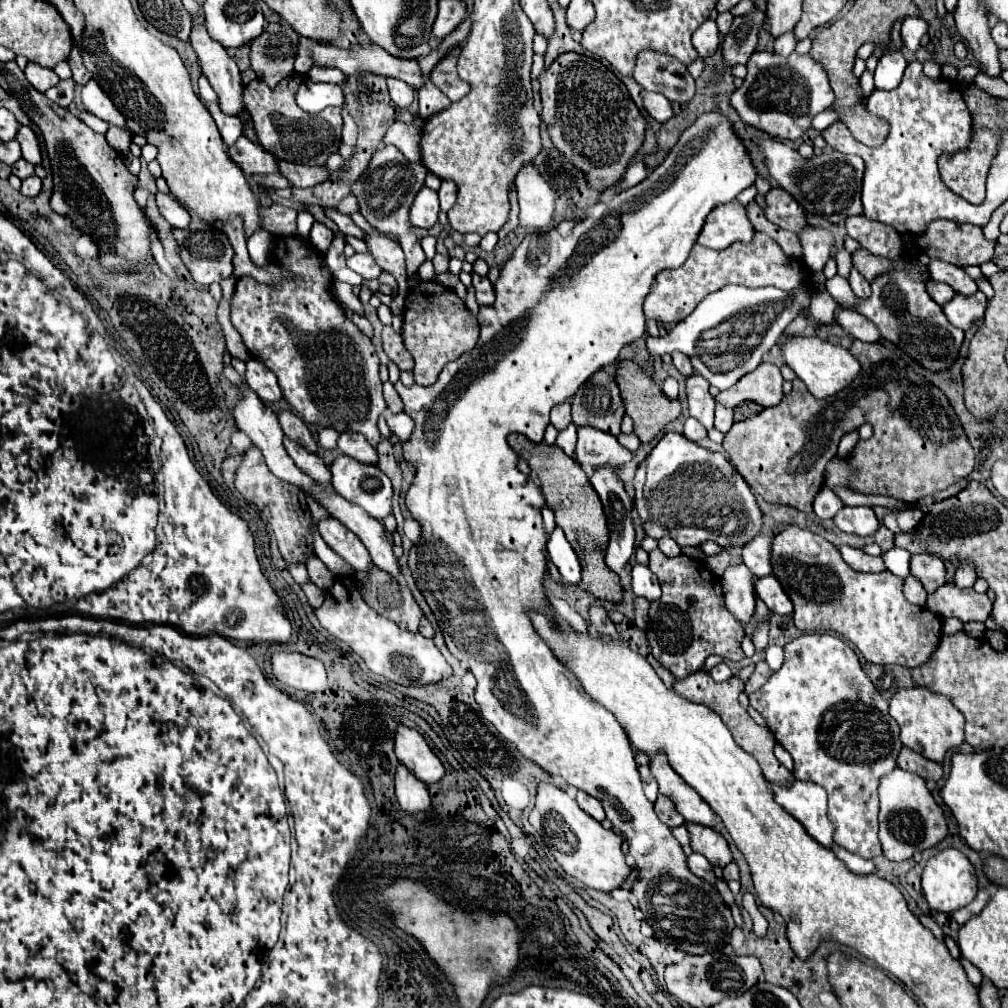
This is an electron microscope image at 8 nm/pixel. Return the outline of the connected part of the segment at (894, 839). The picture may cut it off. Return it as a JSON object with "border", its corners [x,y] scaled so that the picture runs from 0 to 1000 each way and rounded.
{"border":[[[887,763],[879,771],[875,771],[873,781],[873,836],[877,842],[877,850],[883,854],[899,854],[909,844],[917,844],[929,840],[940,826],[940,818],[937,814],[935,803],[927,795],[915,771]]]}

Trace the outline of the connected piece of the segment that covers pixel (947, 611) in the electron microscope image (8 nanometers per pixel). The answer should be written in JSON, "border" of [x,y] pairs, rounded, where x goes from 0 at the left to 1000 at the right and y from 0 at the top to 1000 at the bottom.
{"border":[[[935,580],[927,590],[921,590],[919,604],[935,612],[948,612],[954,616],[978,616],[982,612],[984,598],[978,588],[952,584],[948,580]]]}

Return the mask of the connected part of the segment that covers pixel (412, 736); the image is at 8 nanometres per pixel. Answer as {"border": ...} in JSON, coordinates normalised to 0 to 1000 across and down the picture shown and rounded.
{"border":[[[395,719],[391,727],[391,745],[395,755],[407,761],[423,779],[437,775],[442,767],[438,755],[429,747],[425,737],[413,723]]]}

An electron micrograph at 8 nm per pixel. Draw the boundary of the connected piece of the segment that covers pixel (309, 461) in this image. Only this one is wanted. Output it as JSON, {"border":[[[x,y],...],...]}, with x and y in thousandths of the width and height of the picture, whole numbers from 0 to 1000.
{"border":[[[282,434],[282,443],[286,447],[286,451],[292,455],[292,459],[302,467],[306,469],[310,475],[313,475],[317,481],[323,481],[327,479],[327,465],[321,461],[321,457],[312,451],[312,449],[306,449],[304,445],[300,445],[296,439],[292,439],[290,436]]]}

